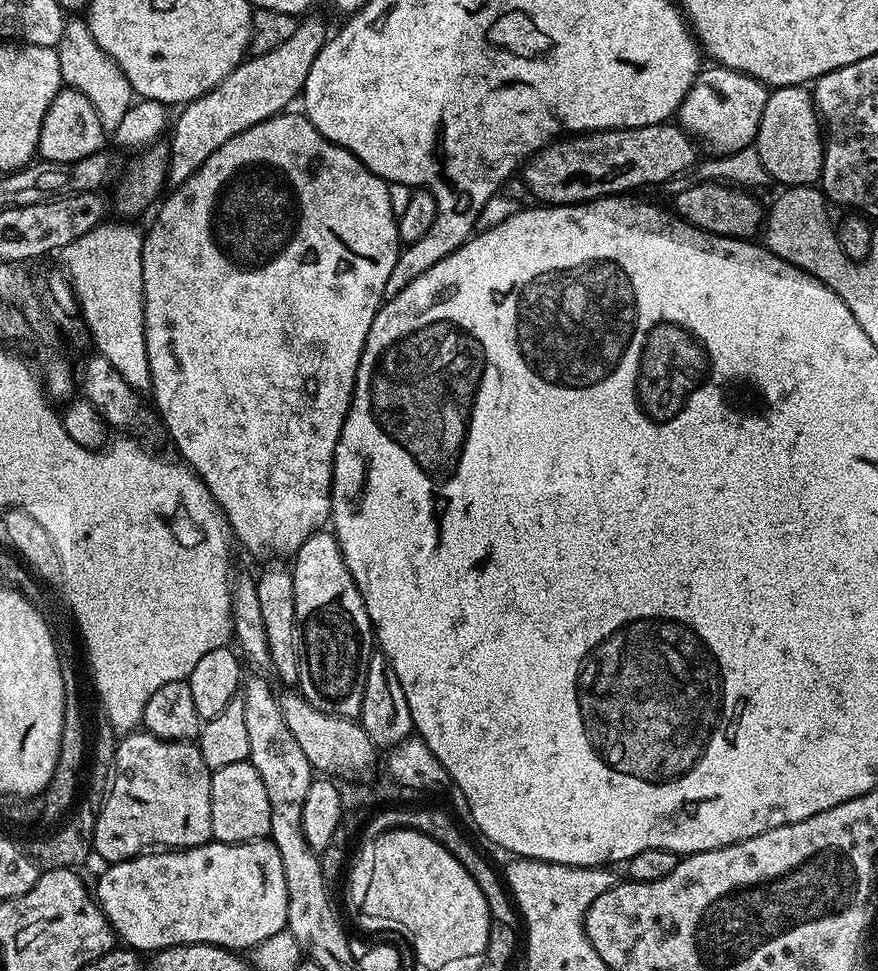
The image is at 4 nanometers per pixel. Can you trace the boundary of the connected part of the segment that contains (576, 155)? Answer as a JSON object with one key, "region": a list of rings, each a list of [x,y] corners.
{"region":[[[672,122],[644,127],[611,128],[579,133],[553,141],[522,168],[529,193],[548,206],[585,204],[603,196],[631,193],[643,184],[664,184],[680,176],[696,160],[697,145],[683,128]]]}

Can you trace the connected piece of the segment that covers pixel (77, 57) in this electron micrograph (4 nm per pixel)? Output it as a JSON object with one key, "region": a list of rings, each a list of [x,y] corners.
{"region":[[[72,18],[65,23],[64,33],[55,49],[64,84],[74,91],[80,91],[90,100],[105,130],[116,129],[134,103],[132,87],[126,74],[122,74],[118,62],[114,62],[114,58],[110,58],[110,54],[106,54],[98,42],[94,42],[94,34],[90,34],[87,23],[80,18]]]}

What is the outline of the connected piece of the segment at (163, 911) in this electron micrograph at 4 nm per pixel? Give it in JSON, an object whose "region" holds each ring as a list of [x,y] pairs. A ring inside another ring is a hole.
{"region":[[[271,839],[251,840],[245,844],[222,844],[209,842],[199,844],[197,848],[181,848],[179,850],[152,850],[147,854],[136,856],[132,860],[123,860],[117,864],[108,864],[105,872],[94,884],[96,903],[106,914],[113,932],[127,947],[135,948],[141,954],[161,952],[163,948],[173,948],[179,944],[213,944],[219,948],[233,950],[251,950],[254,945],[261,944],[266,938],[285,931],[288,927],[288,895],[286,894],[286,874],[282,870],[282,854],[272,844]]]}

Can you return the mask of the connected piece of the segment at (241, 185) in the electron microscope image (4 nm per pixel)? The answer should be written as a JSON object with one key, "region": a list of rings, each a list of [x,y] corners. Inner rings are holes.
{"region":[[[292,111],[279,112],[230,138],[202,162],[190,179],[175,185],[172,193],[169,191],[163,197],[164,205],[162,200],[155,209],[156,221],[146,228],[142,246],[144,333],[152,379],[150,393],[156,399],[158,420],[168,427],[168,436],[180,451],[179,459],[199,476],[224,511],[238,544],[240,539],[246,551],[256,556],[272,556],[268,558],[295,557],[302,542],[329,523],[334,454],[348,407],[352,405],[358,362],[370,326],[374,326],[374,318],[386,299],[384,291],[390,270],[394,270],[394,262],[402,251],[396,225],[398,213],[390,206],[388,181],[375,176],[354,154],[331,144],[307,116]]]}

